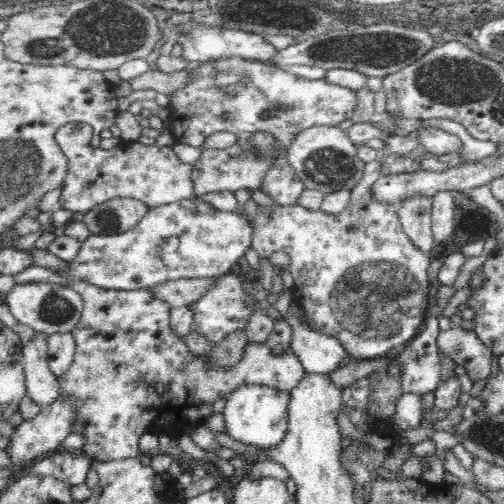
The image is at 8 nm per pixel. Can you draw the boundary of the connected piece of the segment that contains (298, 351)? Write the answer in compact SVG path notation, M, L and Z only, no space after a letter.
M290 311L286 321L293 330L290 347L307 374L331 374L349 360L347 350L337 338L303 327Z

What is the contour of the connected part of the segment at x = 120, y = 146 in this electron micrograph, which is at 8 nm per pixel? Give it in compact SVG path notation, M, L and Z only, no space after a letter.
M84 122L60 126L55 139L67 156L67 172L59 204L76 217L112 198L135 198L149 209L195 198L193 166L183 163L172 146L144 145L136 141L120 141L109 150L94 146L94 130Z

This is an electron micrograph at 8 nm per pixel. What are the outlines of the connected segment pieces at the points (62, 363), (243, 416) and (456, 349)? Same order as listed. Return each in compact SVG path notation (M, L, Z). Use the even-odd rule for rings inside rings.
M72 332L51 334L47 338L48 364L52 373L62 377L74 362L76 341Z
M263 385L240 386L226 398L223 417L227 433L240 443L271 449L286 434L289 425L288 402L290 392L280 391Z
M451 326L437 336L437 347L444 357L464 366L472 383L486 380L491 374L492 349L478 339L474 329Z

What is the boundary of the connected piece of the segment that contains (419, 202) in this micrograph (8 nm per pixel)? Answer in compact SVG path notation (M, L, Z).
M412 196L396 206L404 233L422 253L429 255L436 243L432 233L432 198Z

